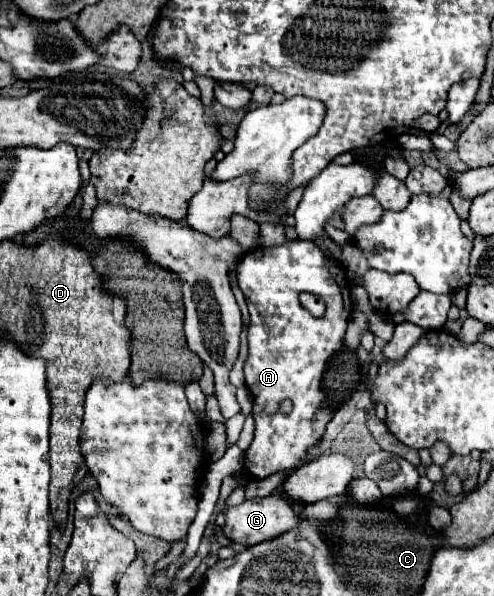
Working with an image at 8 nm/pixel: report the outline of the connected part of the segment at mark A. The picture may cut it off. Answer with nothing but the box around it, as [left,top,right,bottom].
[237,242,353,478]

